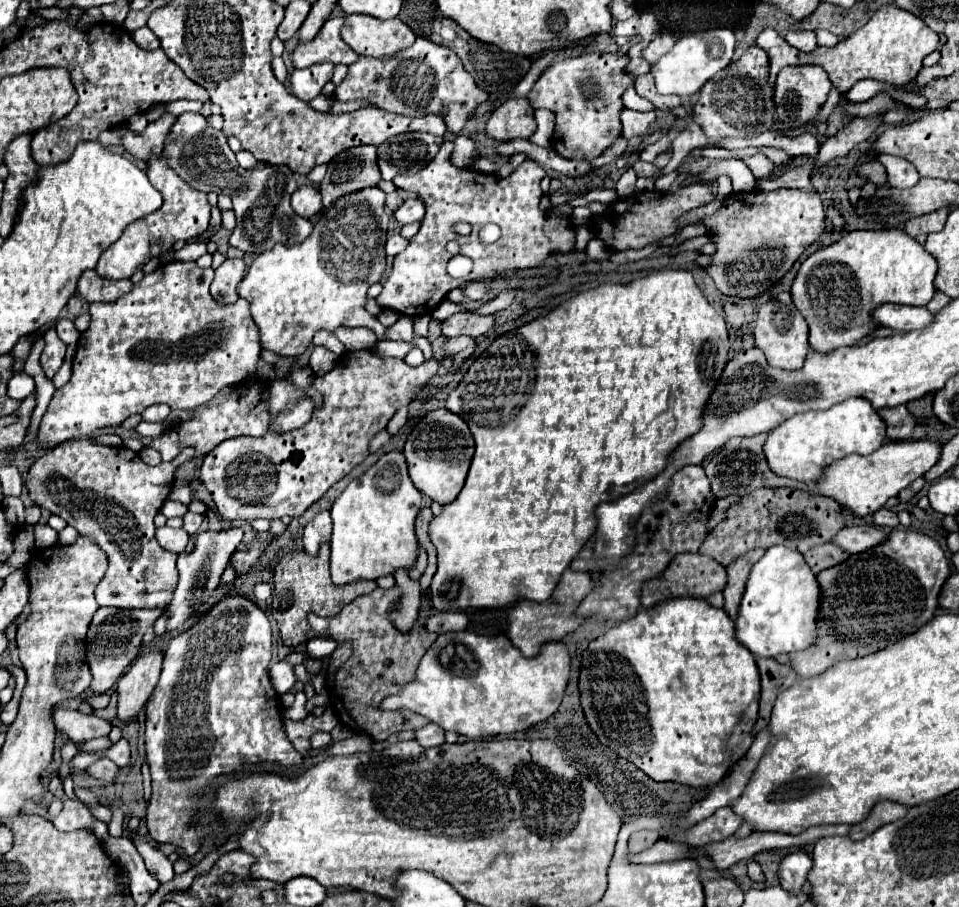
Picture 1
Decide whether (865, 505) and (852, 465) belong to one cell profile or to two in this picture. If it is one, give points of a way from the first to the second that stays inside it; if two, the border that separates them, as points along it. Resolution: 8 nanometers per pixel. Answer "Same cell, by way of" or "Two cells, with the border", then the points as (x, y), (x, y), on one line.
Same cell, by way of (860, 485)

